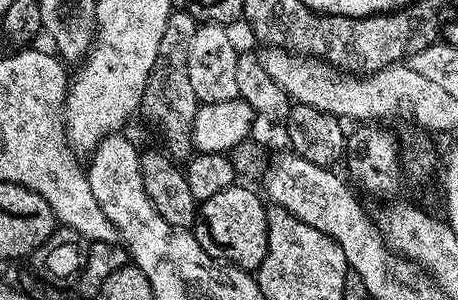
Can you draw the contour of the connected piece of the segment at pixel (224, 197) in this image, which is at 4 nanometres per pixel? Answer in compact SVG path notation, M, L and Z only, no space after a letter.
M235 182L228 190L220 190L220 194L201 201L198 219L192 229L200 246L204 246L204 250L217 260L226 260L238 268L257 270L264 262L264 254L268 254L267 205L259 196Z

